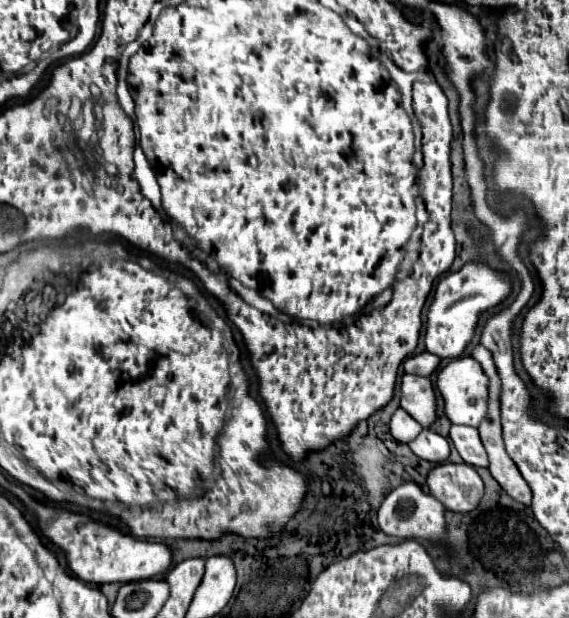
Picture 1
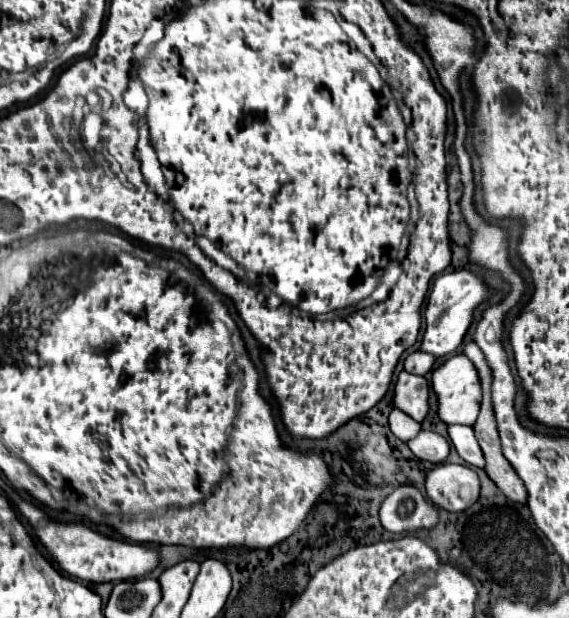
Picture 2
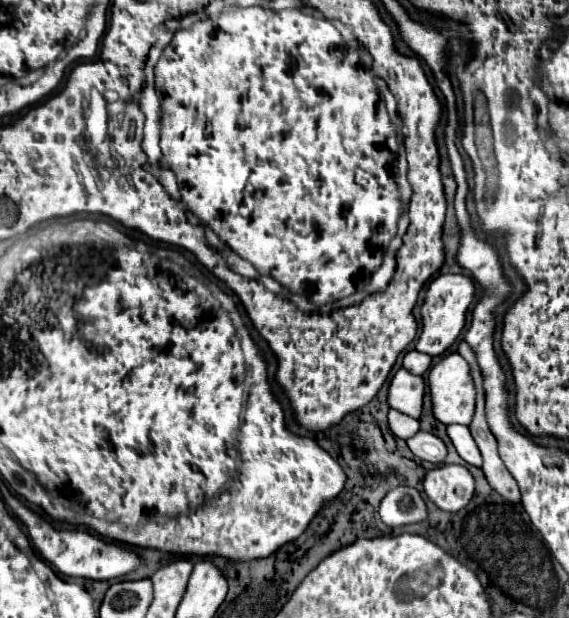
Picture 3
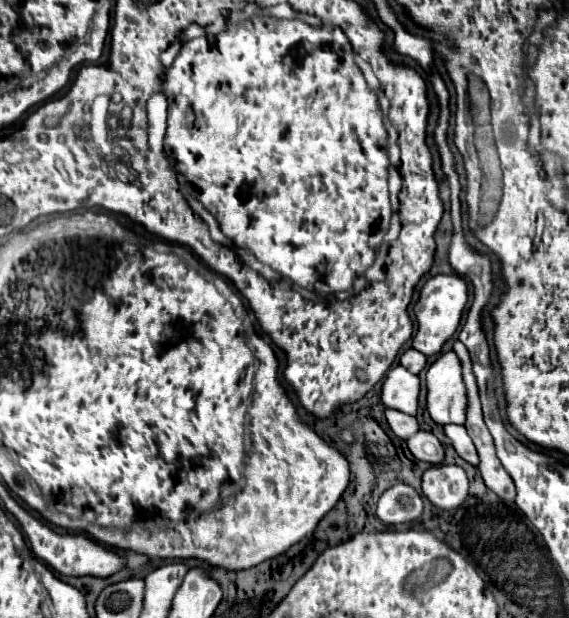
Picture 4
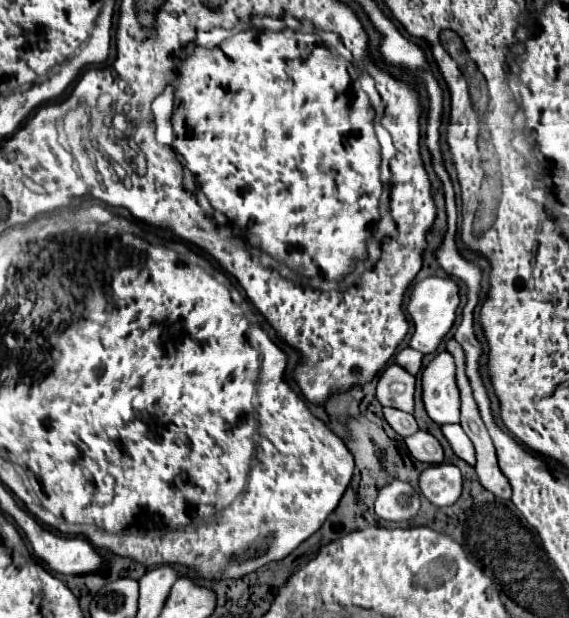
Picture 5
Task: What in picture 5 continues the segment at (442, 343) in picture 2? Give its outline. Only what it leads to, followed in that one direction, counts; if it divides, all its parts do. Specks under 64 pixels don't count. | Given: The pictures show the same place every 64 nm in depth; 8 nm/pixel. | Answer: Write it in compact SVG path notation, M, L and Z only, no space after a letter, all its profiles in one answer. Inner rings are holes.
M426 278L422 282L416 282L412 286L412 294L408 300L408 314L414 322L414 334L410 338L410 348L422 352L422 354L430 354L438 348L438 344L442 342L442 338L446 336L446 332L452 328L454 324L454 316L456 316L456 308L460 304L460 294L458 294L458 286L452 278Z

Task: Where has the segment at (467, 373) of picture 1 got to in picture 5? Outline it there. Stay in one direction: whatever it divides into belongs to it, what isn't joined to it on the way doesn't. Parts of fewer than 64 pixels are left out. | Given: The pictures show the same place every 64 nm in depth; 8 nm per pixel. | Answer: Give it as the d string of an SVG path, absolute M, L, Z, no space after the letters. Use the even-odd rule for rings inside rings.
M440 352L422 372L422 402L436 424L460 422L460 396L454 380L454 358Z

